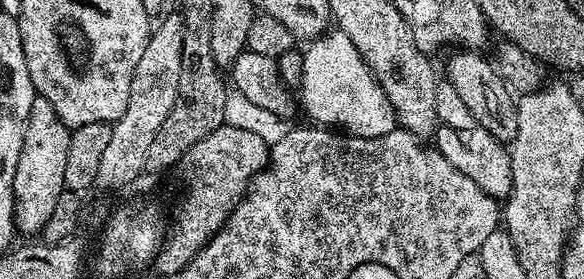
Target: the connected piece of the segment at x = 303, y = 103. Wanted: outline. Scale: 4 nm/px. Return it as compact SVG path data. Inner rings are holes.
M339 30L326 31L303 52L303 74L299 85L299 104L317 126L344 130L350 136L379 138L398 127L397 115L377 79L369 73L359 50Z

